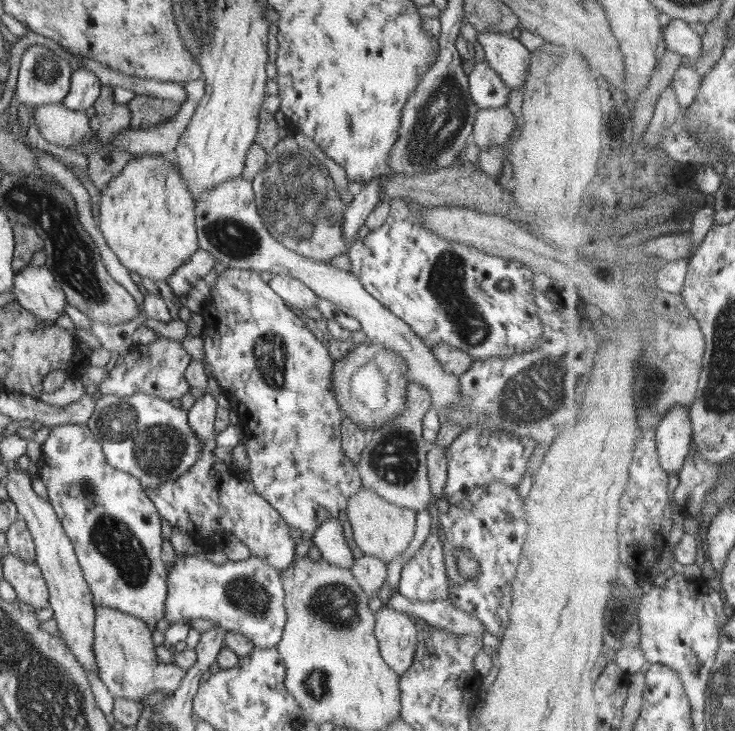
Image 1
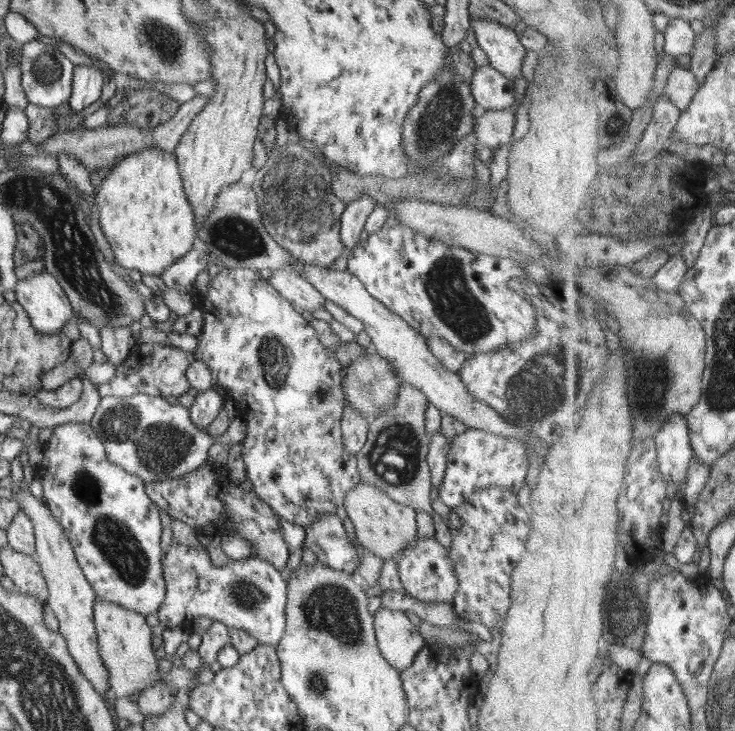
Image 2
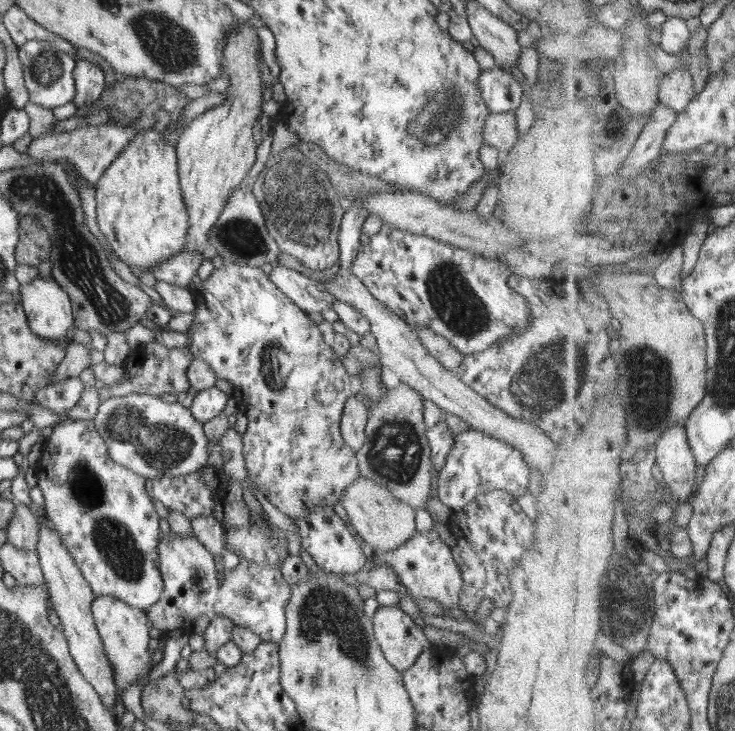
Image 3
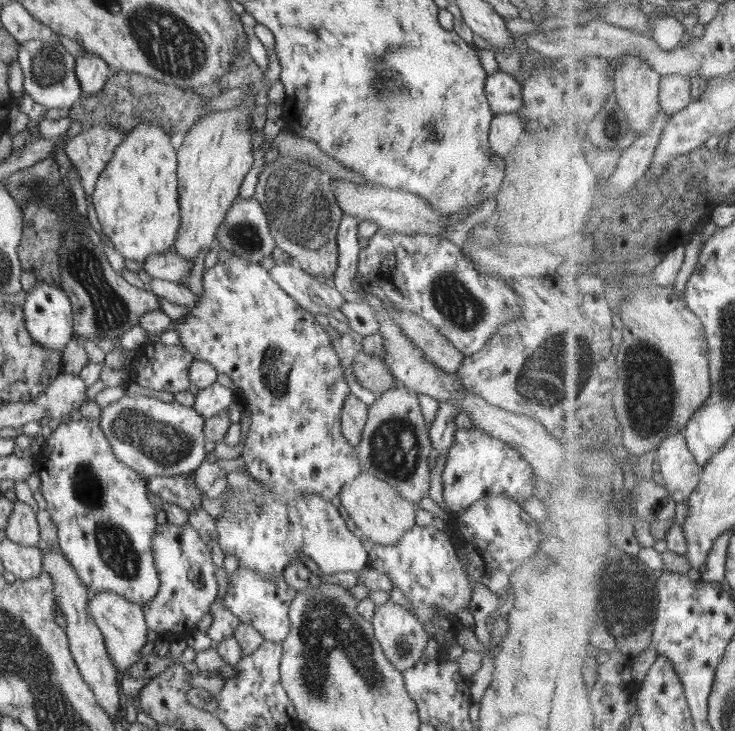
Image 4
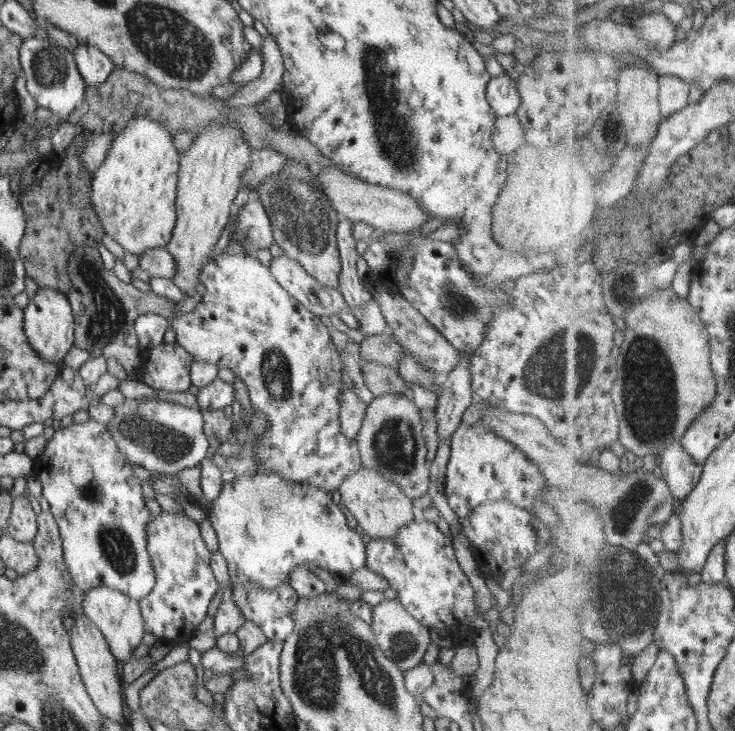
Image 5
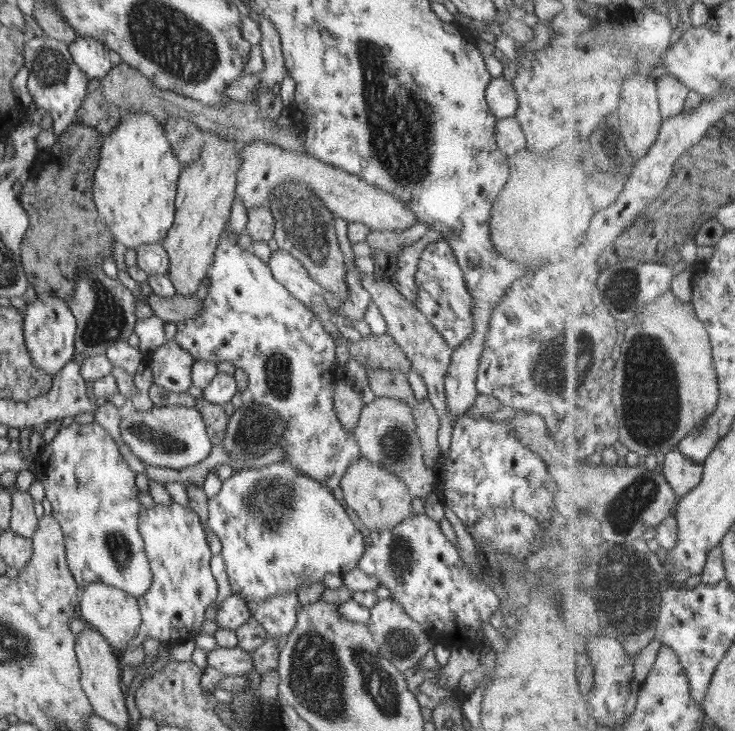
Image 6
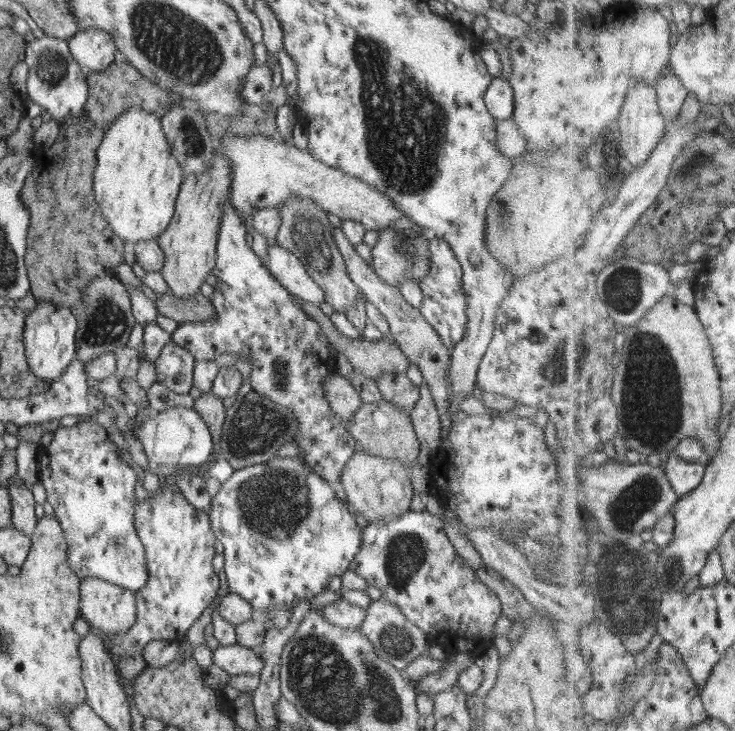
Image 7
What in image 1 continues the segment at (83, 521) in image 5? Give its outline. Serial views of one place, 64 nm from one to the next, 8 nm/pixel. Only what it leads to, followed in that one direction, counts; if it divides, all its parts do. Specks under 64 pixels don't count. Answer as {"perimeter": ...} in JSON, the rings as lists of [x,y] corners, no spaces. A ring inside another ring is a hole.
{"perimeter":[[[64,423],[63,425],[52,426],[48,439],[41,446],[41,459],[39,462],[39,479],[45,484],[47,490],[47,501],[53,506],[56,516],[60,519],[61,525],[73,544],[79,565],[81,566],[84,578],[91,588],[93,603],[95,606],[112,607],[122,612],[141,618],[150,628],[156,630],[156,624],[164,616],[165,600],[167,597],[167,566],[160,559],[162,536],[161,516],[156,510],[155,504],[148,498],[145,488],[141,485],[140,479],[112,467],[105,458],[102,444],[96,440],[95,434],[87,424]]]}

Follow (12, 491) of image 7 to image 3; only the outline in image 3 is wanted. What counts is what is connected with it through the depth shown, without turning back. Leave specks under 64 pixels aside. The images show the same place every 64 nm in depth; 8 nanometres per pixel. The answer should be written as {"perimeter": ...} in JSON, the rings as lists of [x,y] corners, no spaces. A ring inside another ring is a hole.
{"perimeter":[[[17,502],[5,532],[7,541],[16,548],[36,550],[39,539],[39,522],[33,510],[24,503]]]}

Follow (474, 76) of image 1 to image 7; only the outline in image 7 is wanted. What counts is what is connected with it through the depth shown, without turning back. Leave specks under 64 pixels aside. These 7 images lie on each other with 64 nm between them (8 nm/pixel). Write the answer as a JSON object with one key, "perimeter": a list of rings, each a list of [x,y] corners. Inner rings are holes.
{"perimeter":[[[493,78],[486,89],[485,106],[496,121],[511,118],[514,110],[513,88],[508,79]]]}

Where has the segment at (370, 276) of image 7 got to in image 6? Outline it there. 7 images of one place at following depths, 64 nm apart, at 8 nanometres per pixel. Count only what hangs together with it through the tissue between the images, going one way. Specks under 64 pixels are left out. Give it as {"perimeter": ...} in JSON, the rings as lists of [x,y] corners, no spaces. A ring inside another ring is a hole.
{"perimeter":[[[356,267],[357,277],[360,284],[370,293],[372,302],[378,307],[382,317],[387,325],[387,334],[389,334],[397,345],[404,351],[404,354],[411,362],[412,368],[419,374],[425,386],[427,386],[428,398],[435,408],[438,415],[438,445],[440,446],[439,459],[431,468],[434,483],[437,480],[436,471],[440,468],[443,473],[448,457],[448,446],[451,445],[452,436],[452,418],[447,405],[444,377],[451,363],[453,348],[446,344],[442,336],[432,327],[432,324],[420,312],[420,309],[412,302],[405,299],[402,294],[392,285],[392,282],[387,278],[381,280],[375,272],[366,274],[366,272],[358,271]]]}

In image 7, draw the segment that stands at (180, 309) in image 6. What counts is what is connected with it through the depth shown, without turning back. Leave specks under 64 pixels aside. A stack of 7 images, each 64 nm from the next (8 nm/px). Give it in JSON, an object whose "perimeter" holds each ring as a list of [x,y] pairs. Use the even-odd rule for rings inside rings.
{"perimeter":[[[166,293],[157,297],[154,303],[158,307],[158,314],[168,317],[177,323],[182,322],[204,322],[216,317],[211,298],[196,293],[191,298],[176,298],[171,293]]]}

